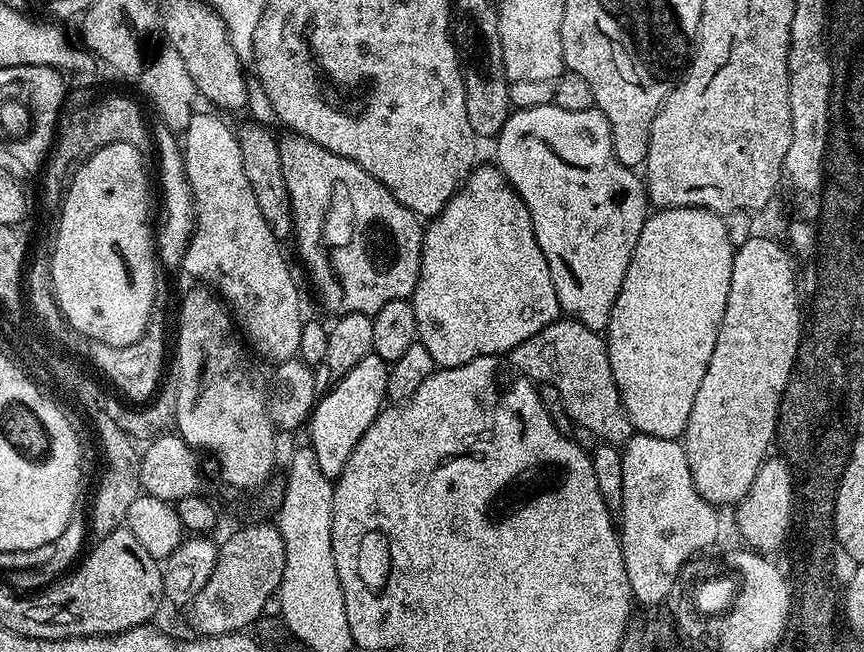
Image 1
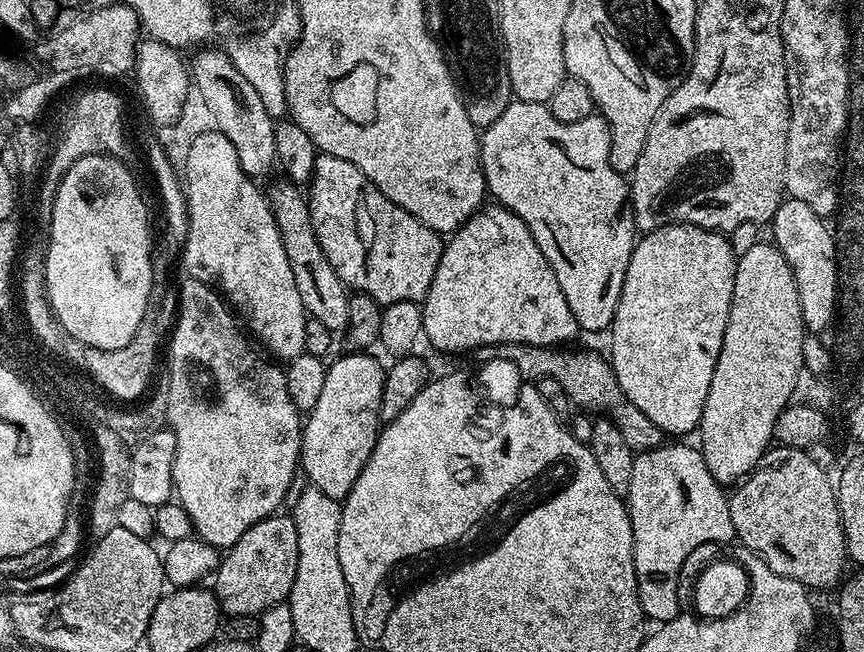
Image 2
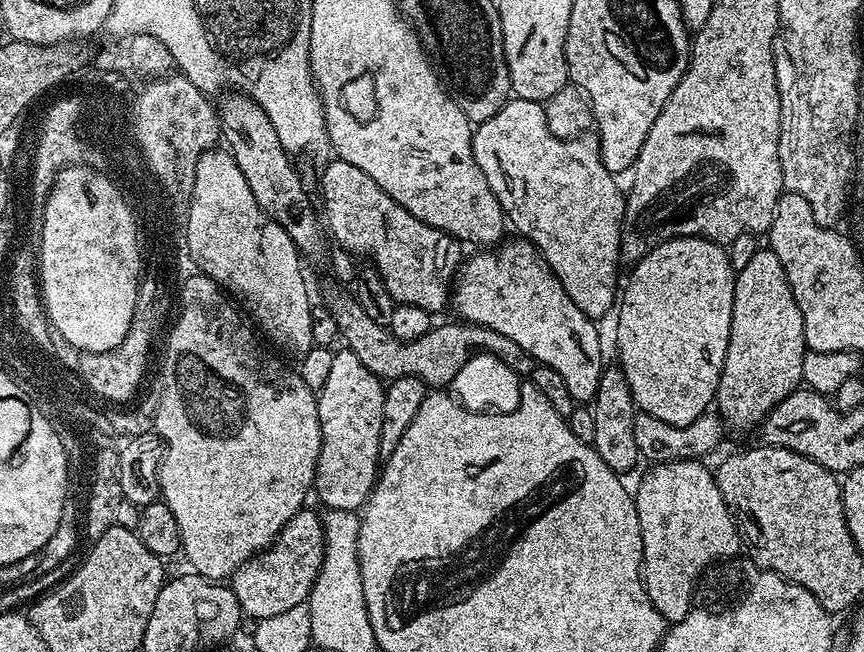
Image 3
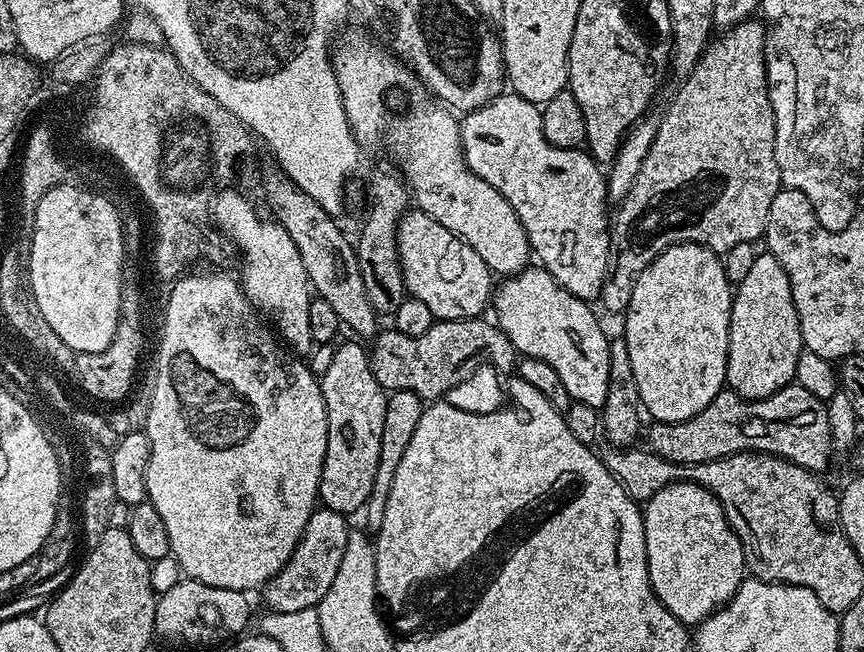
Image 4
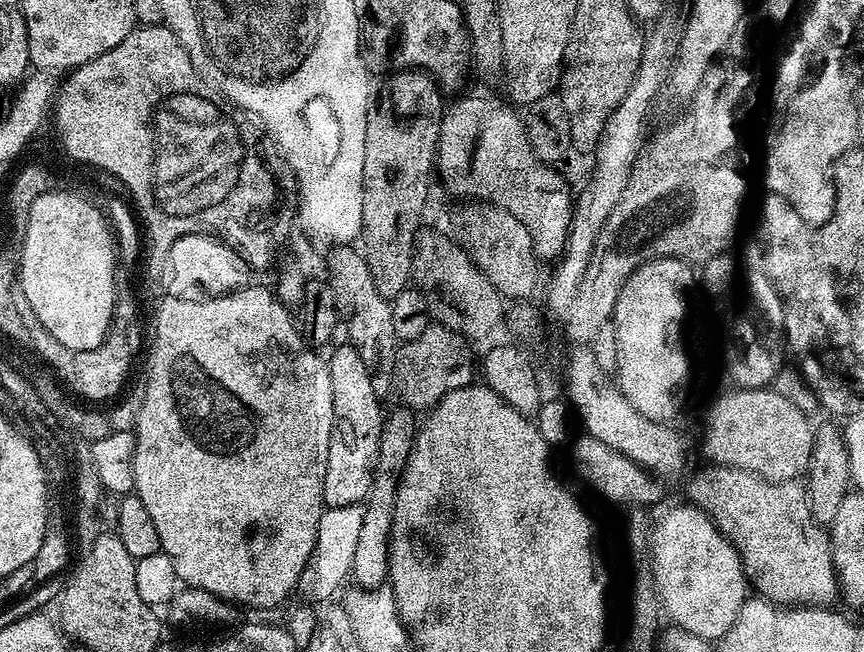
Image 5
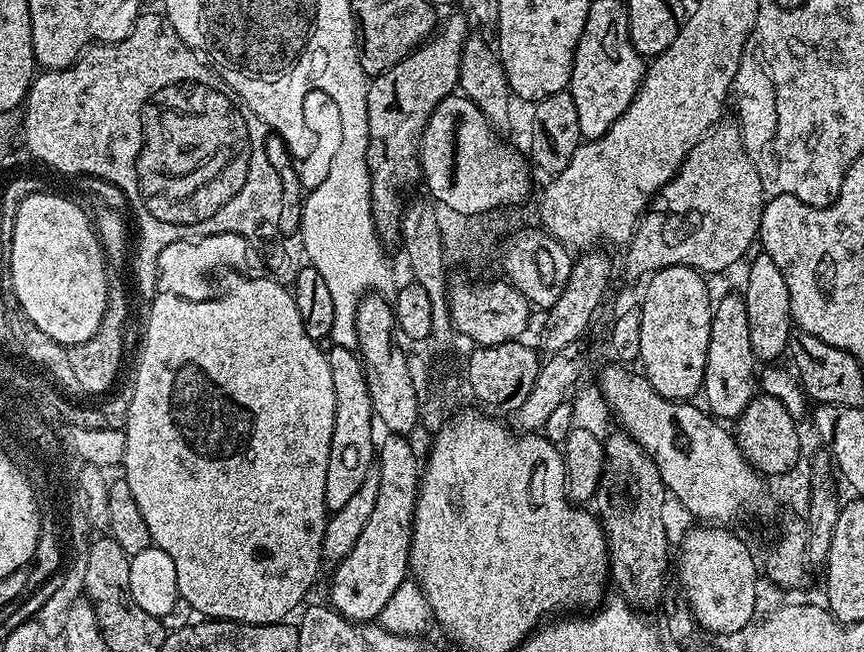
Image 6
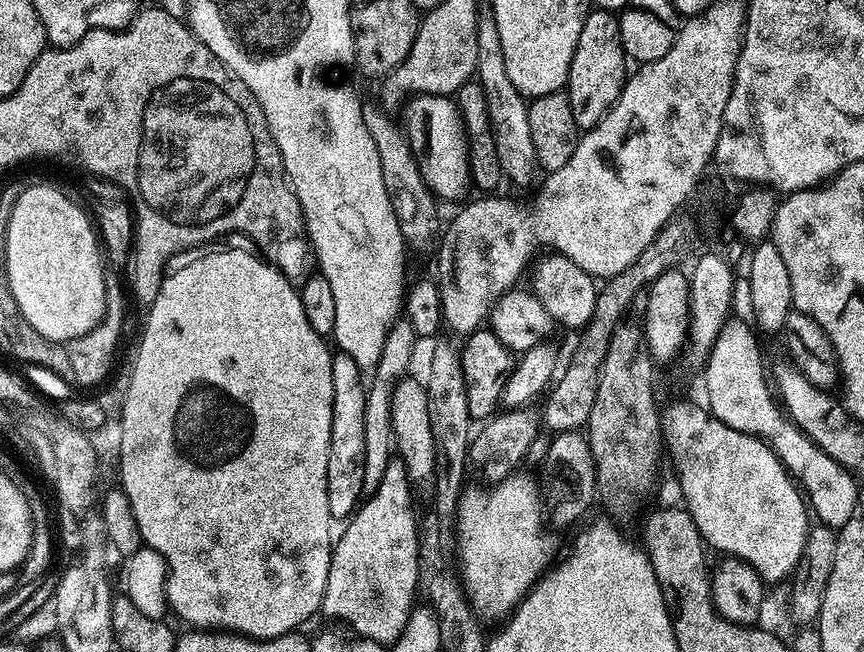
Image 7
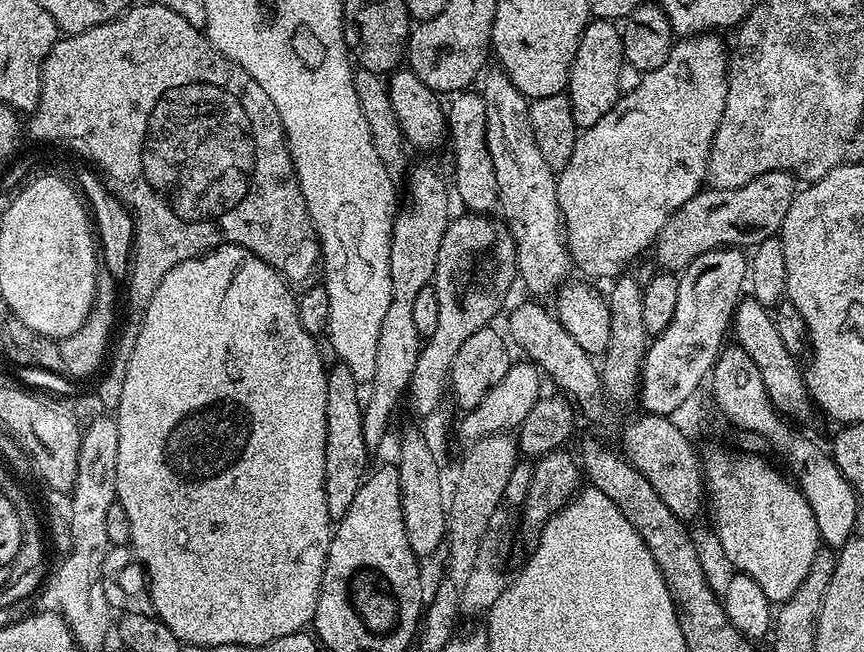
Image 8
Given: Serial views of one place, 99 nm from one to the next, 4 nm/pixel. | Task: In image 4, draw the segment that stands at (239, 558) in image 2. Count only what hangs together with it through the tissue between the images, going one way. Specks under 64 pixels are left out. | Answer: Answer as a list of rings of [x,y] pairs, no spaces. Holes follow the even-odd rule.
[[[323,506],[317,507],[316,511],[312,513],[306,522],[304,533],[294,554],[288,559],[286,566],[282,566],[282,570],[278,570],[278,574],[273,576],[262,589],[264,600],[269,604],[268,608],[271,611],[282,612],[315,608],[317,604],[322,602],[322,598],[326,598],[326,590],[330,590],[330,585],[334,582],[334,574],[338,574],[338,566],[342,564],[342,554],[346,552],[350,525],[344,520],[347,520],[345,513],[335,512]]]

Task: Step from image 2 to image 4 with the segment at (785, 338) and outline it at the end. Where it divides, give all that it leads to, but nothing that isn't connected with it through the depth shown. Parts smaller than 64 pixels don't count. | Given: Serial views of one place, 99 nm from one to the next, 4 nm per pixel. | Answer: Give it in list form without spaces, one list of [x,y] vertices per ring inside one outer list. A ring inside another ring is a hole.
[[[761,251],[746,278],[734,288],[728,331],[727,387],[743,400],[761,400],[774,395],[795,381],[803,348],[790,278],[771,252]]]

